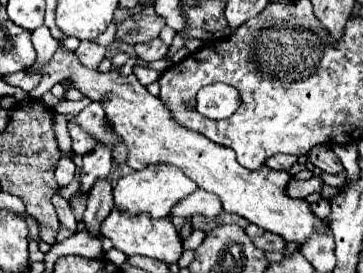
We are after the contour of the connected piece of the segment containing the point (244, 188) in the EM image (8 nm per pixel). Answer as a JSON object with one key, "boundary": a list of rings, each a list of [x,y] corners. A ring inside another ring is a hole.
{"boundary":[[[61,46],[55,52],[55,56],[41,68],[41,74],[43,78],[39,86],[29,92],[31,98],[41,98],[45,92],[51,90],[53,84],[65,78],[71,78],[75,88],[79,88],[85,96],[89,96],[95,102],[107,98],[105,100],[107,120],[113,124],[113,130],[117,132],[117,136],[123,138],[129,150],[129,156],[125,160],[129,168],[143,170],[145,166],[157,162],[169,162],[181,166],[181,170],[185,170],[185,174],[189,174],[189,178],[193,178],[193,182],[197,182],[199,188],[211,190],[221,198],[225,212],[239,214],[247,218],[251,224],[257,224],[263,230],[279,234],[287,242],[293,242],[297,246],[303,246],[313,236],[313,232],[329,230],[327,220],[315,216],[311,204],[305,198],[291,198],[287,194],[287,186],[291,180],[289,172],[273,170],[267,164],[257,170],[249,170],[235,160],[233,150],[229,150],[227,146],[215,144],[209,138],[191,132],[185,126],[177,126],[177,122],[169,118],[169,110],[165,110],[163,102],[157,96],[151,96],[147,88],[139,84],[135,74],[123,78],[117,72],[101,74],[97,70],[89,70],[81,66],[81,62],[73,52],[65,52]]]}

